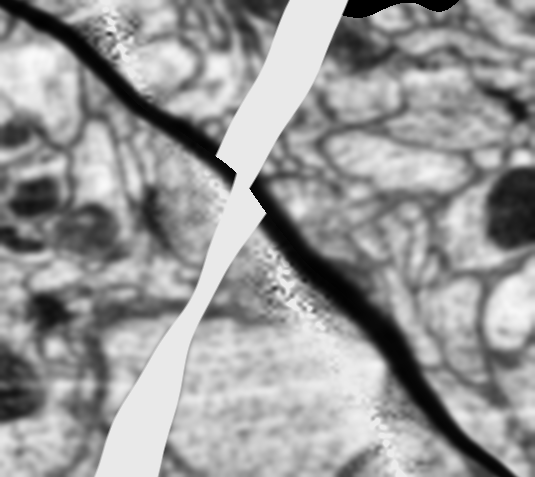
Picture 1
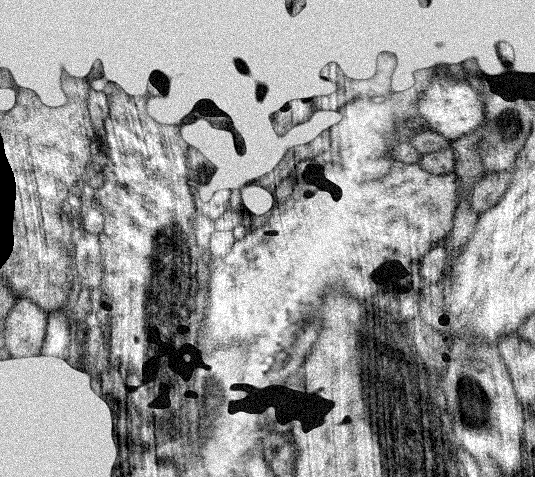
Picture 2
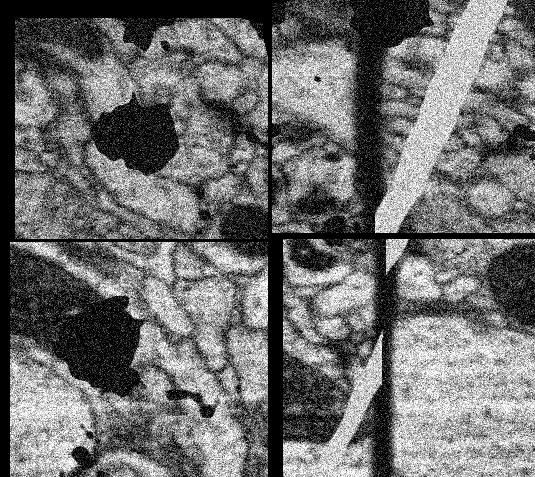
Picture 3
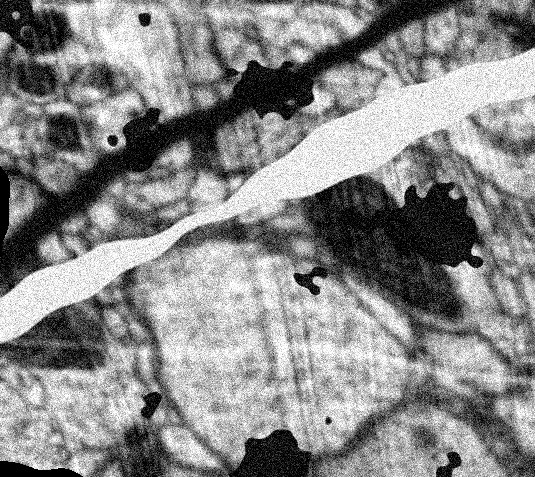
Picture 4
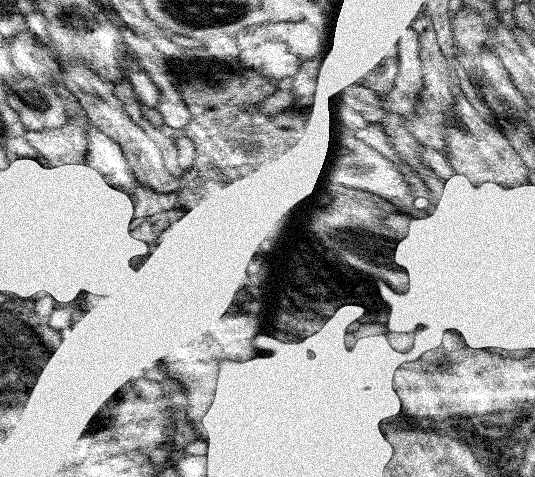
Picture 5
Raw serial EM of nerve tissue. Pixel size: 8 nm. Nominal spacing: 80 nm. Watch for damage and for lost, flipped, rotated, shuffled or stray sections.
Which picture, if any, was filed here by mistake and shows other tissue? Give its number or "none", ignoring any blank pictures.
2

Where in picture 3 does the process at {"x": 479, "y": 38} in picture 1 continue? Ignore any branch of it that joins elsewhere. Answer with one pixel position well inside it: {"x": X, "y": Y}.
{"x": 208, "y": 44}

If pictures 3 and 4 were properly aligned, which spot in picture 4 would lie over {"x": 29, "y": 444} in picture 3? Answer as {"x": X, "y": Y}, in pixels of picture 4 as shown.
{"x": 346, "y": 383}

